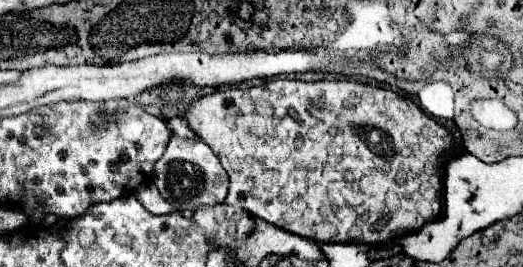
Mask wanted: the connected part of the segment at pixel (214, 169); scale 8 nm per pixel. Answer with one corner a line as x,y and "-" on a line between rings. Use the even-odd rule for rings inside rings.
174,135
166,147
166,153
154,165
154,185
176,209
196,209
200,205
216,205
226,199
228,175
206,141
200,137
184,139

